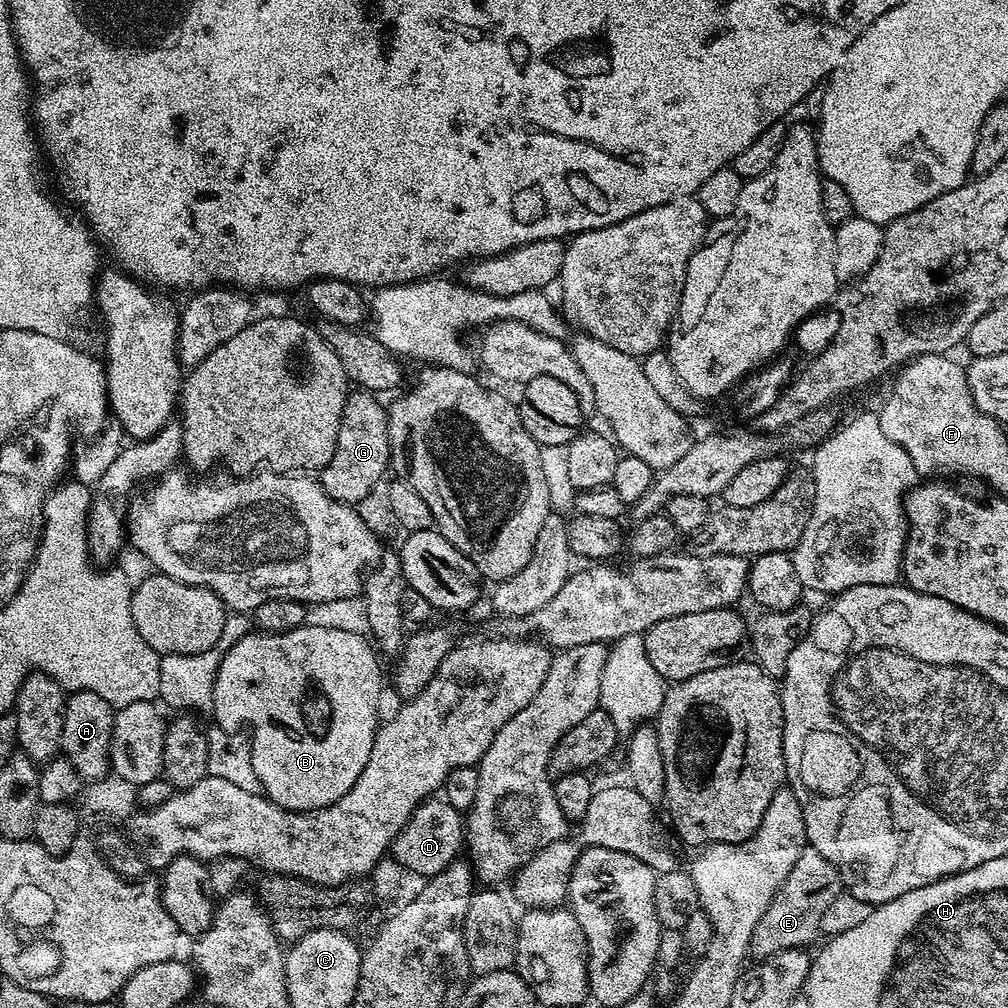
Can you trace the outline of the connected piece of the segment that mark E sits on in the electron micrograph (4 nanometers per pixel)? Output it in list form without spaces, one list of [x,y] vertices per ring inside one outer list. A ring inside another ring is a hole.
[[[805,847],[803,854],[794,862],[794,870],[786,874],[786,882],[774,894],[770,906],[766,906],[766,914],[758,918],[758,926],[754,926],[751,951],[757,957],[773,956],[782,950],[809,947],[815,936],[821,935],[822,916],[830,907],[830,902],[842,892],[842,881],[836,865],[832,864],[818,850]]]

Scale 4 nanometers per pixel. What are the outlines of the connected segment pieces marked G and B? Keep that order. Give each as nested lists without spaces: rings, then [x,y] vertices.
[[[356,390],[349,395],[342,410],[342,422],[338,426],[338,442],[334,446],[334,458],[318,473],[320,485],[330,498],[343,504],[360,506],[360,503],[376,488],[376,483],[390,468],[392,443],[388,433],[388,408],[380,405],[369,391]]]
[[[306,622],[301,628],[295,628],[289,632],[250,631],[222,658],[213,688],[210,712],[212,716],[216,715],[215,727],[227,730],[236,730],[241,726],[246,726],[242,724],[249,724],[252,727],[250,737],[253,766],[264,787],[263,795],[267,796],[269,800],[273,800],[280,808],[286,809],[287,812],[313,812],[330,806],[334,802],[338,802],[338,798],[345,796],[354,786],[354,782],[358,782],[358,774],[362,774],[362,770],[370,758],[370,750],[374,746],[378,727],[376,711],[380,708],[380,664],[376,661],[377,649],[367,639],[364,641],[358,633],[351,632],[348,628],[327,628],[324,624],[312,623]]]

